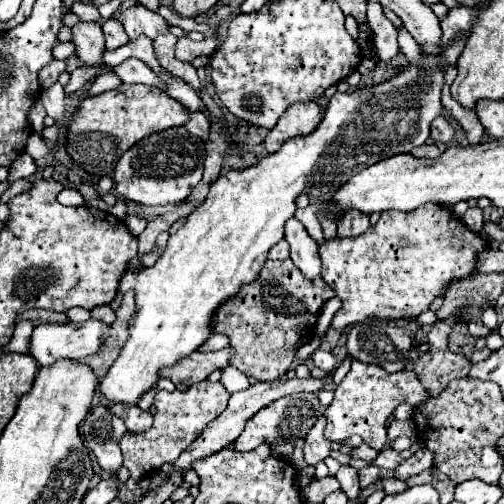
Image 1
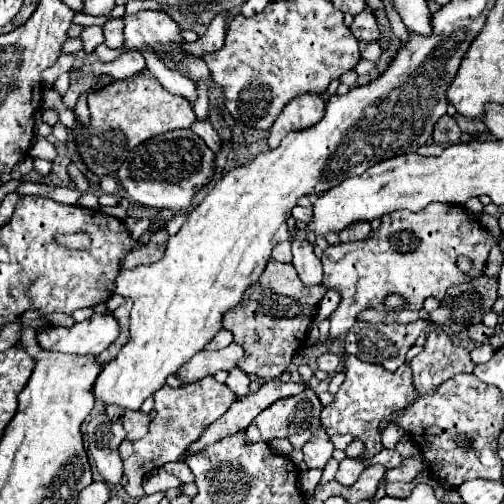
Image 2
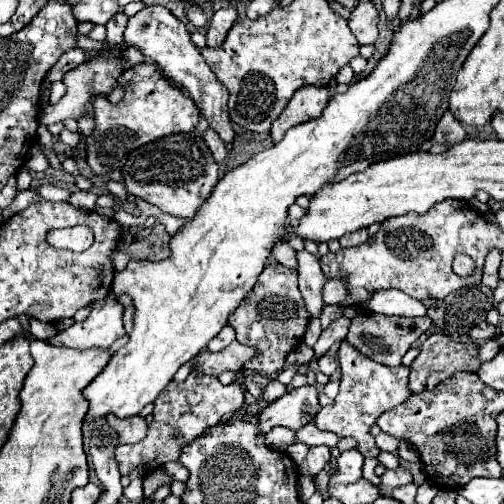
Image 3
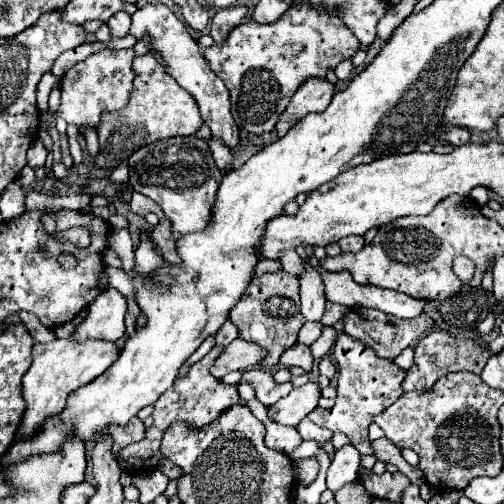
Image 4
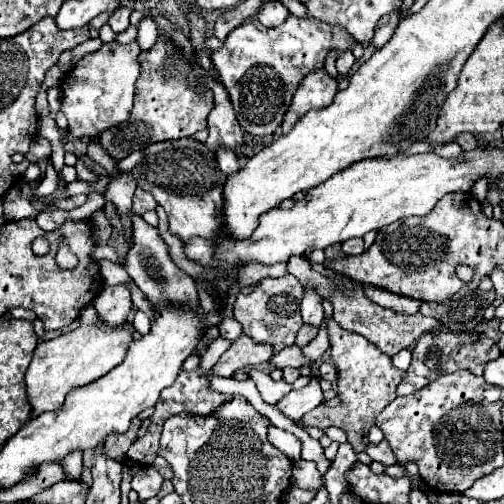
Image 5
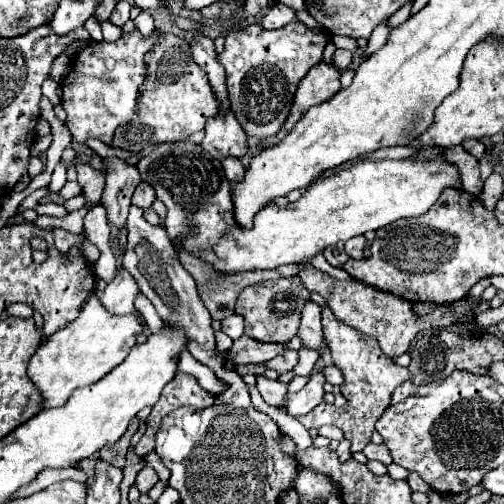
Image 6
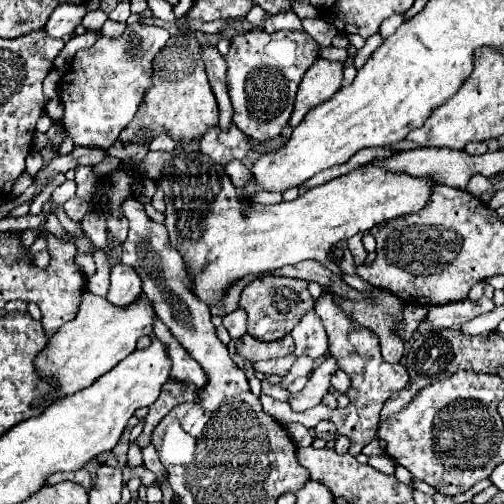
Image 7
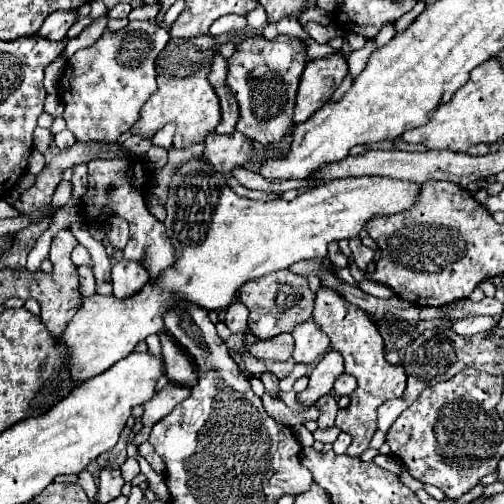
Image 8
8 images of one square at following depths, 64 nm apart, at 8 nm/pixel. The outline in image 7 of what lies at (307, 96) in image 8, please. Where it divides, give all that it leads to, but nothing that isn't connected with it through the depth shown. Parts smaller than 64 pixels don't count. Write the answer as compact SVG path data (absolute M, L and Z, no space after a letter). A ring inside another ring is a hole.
M318 58L308 72L304 74L298 94L296 94L296 102L294 102L294 110L290 116L290 126L296 128L302 118L318 104L330 100L340 84L342 84L342 70L344 66L340 62L332 62L332 60L324 60Z

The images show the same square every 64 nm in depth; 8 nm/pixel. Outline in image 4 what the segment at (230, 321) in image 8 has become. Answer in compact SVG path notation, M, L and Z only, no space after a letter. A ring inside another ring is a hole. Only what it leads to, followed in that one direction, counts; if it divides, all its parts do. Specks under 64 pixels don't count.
M226 320L226 324L214 336L214 342L216 342L216 346L228 346L234 338L238 338L238 328L230 320Z

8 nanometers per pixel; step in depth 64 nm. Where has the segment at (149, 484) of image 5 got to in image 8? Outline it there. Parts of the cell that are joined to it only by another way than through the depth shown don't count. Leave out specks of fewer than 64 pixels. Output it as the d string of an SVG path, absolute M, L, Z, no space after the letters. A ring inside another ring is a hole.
M128 458L124 464L122 464L122 478L126 480L126 482L130 482L134 476L138 476L140 474L140 466L138 466L138 462L134 460L134 458Z

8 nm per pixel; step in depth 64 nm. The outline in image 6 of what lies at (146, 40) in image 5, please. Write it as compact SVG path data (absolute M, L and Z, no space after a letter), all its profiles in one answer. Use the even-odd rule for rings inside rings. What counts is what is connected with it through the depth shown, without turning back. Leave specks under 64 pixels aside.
M142 11L134 20L136 28L147 38L156 29L154 19L149 11Z

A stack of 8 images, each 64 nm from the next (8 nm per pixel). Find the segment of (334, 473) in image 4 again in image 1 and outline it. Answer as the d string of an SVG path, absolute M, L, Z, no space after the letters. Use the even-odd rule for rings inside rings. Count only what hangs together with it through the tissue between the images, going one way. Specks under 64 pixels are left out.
M340 466L340 470L336 472L336 480L340 482L340 486L346 492L350 502L360 500L362 492L360 492L360 484L358 484L358 472L352 466Z

